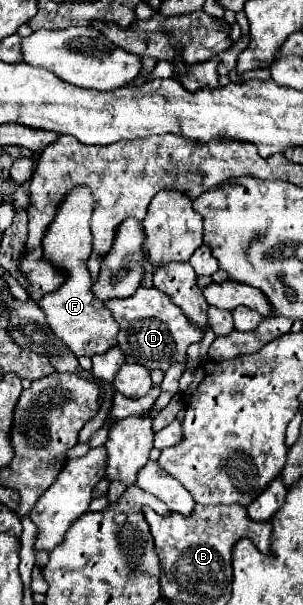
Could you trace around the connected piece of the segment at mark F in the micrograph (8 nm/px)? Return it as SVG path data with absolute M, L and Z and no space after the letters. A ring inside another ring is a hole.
M73 187L69 195L65 195L63 203L57 205L57 215L53 217L53 223L45 229L43 235L43 259L63 271L65 281L59 287L59 291L51 291L49 295L43 295L43 299L37 303L45 317L49 327L59 335L69 349L81 357L93 357L99 353L109 351L117 345L117 321L113 319L113 313L105 309L103 301L97 299L91 291L91 275L87 269L87 259L91 255L91 211L93 211L93 195L85 187Z

